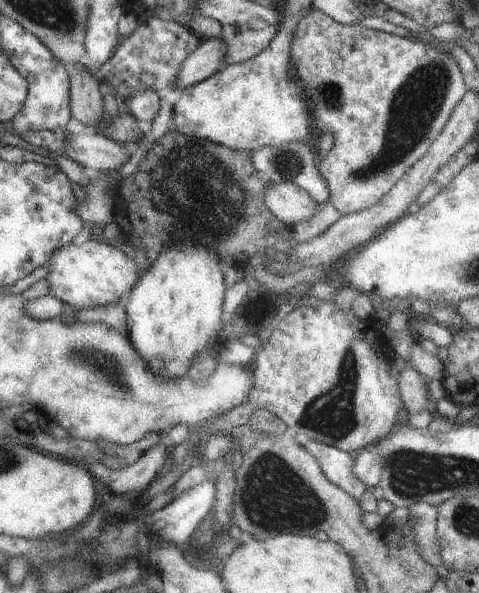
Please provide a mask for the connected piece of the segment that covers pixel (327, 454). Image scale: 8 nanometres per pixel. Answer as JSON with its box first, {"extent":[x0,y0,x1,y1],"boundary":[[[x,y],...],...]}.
{"extent":[295,435,368,502],"boundary":[[[295,435],[295,439],[308,454],[312,454],[312,458],[316,458],[320,472],[328,482],[337,485],[352,500],[356,500],[356,502],[360,500],[364,490],[368,488],[352,476],[351,468],[354,458],[348,452],[337,449],[335,446],[310,440],[302,435]]]}

